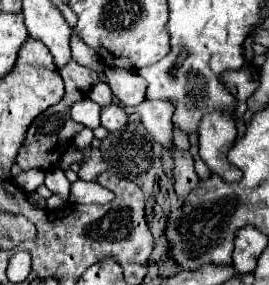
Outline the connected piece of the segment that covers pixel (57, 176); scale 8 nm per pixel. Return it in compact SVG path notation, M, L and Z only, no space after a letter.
M50 168L50 170L46 172L44 184L46 184L46 188L48 188L52 194L56 194L56 196L60 196L64 202L68 202L68 198L70 198L70 182L68 182L68 178L66 178L66 174L64 174L62 168Z

